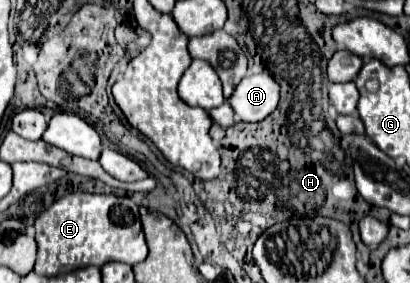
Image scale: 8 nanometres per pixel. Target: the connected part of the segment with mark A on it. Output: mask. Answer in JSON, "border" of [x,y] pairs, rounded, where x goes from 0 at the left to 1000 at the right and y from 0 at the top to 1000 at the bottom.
{"border":[[[656,254],[598,269],[573,304],[559,360],[593,431],[632,431],[676,382],[680,297]]]}

